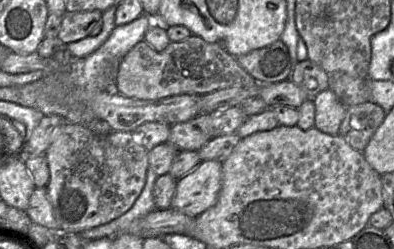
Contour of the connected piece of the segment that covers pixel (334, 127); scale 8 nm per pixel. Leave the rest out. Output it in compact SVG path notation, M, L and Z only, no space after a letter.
M329 89L317 94L313 102L315 105L314 127L329 135L339 134L341 123L346 116L347 107Z

